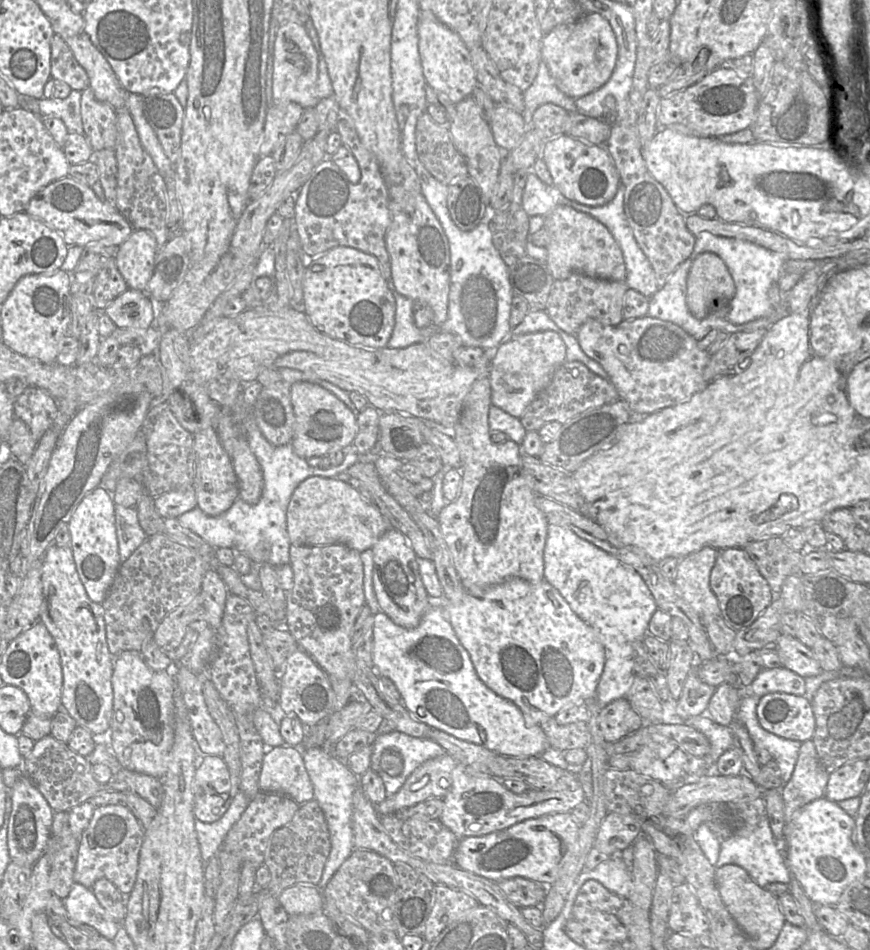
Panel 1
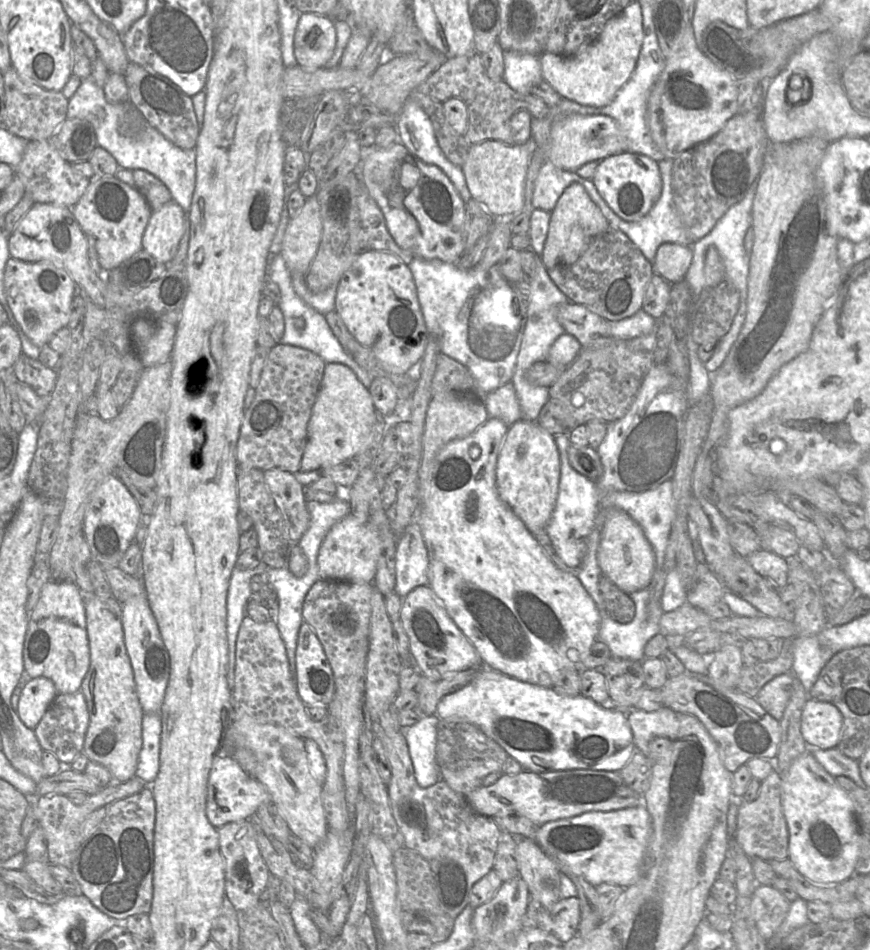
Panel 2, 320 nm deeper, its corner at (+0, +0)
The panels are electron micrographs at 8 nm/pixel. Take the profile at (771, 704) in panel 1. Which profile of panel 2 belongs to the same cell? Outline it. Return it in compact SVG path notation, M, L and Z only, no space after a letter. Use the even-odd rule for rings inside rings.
M809 698L801 717L801 732L809 747L837 747L843 726L843 716L833 704Z

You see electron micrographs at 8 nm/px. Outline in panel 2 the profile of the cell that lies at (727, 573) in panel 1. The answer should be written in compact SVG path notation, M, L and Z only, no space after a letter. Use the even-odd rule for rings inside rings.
M762 549L746 558L752 568L768 579L778 592L788 584L789 566L786 558Z

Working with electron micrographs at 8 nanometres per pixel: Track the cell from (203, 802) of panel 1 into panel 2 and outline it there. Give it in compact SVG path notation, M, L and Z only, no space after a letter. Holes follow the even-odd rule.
M232 756L215 758L208 779L206 796L207 818L215 828L251 818L259 806L268 799L270 795L264 786L251 777Z

